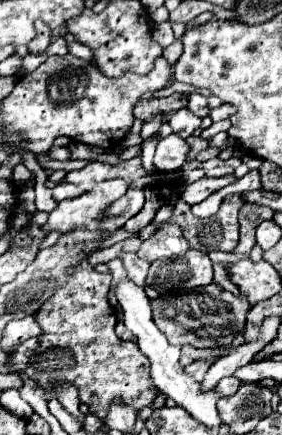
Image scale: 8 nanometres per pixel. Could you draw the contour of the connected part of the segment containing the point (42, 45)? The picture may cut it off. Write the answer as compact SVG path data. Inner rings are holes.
M38 21L36 27L38 27L38 35L28 43L28 51L34 53L34 55L42 55L42 53L48 49L48 45L50 45L52 31L50 31L50 27L46 27L46 23L42 23L42 21Z

